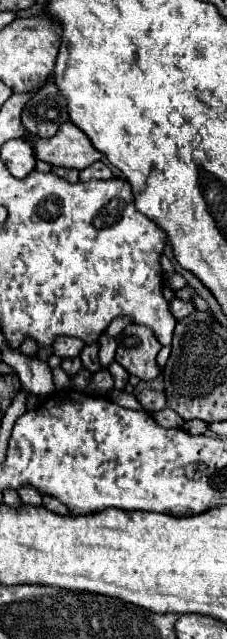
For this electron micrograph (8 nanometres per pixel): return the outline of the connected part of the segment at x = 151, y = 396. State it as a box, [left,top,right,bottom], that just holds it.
[137,390,167,410]

